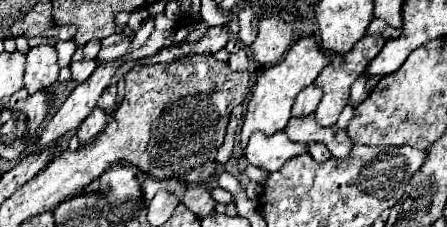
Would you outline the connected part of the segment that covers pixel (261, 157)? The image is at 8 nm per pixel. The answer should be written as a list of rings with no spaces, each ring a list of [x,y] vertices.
[[[257,131],[249,137],[243,157],[247,159],[247,163],[273,173],[273,171],[279,171],[285,161],[303,153],[307,153],[305,145],[289,141],[285,131],[277,131],[271,137],[261,135],[261,131]]]

